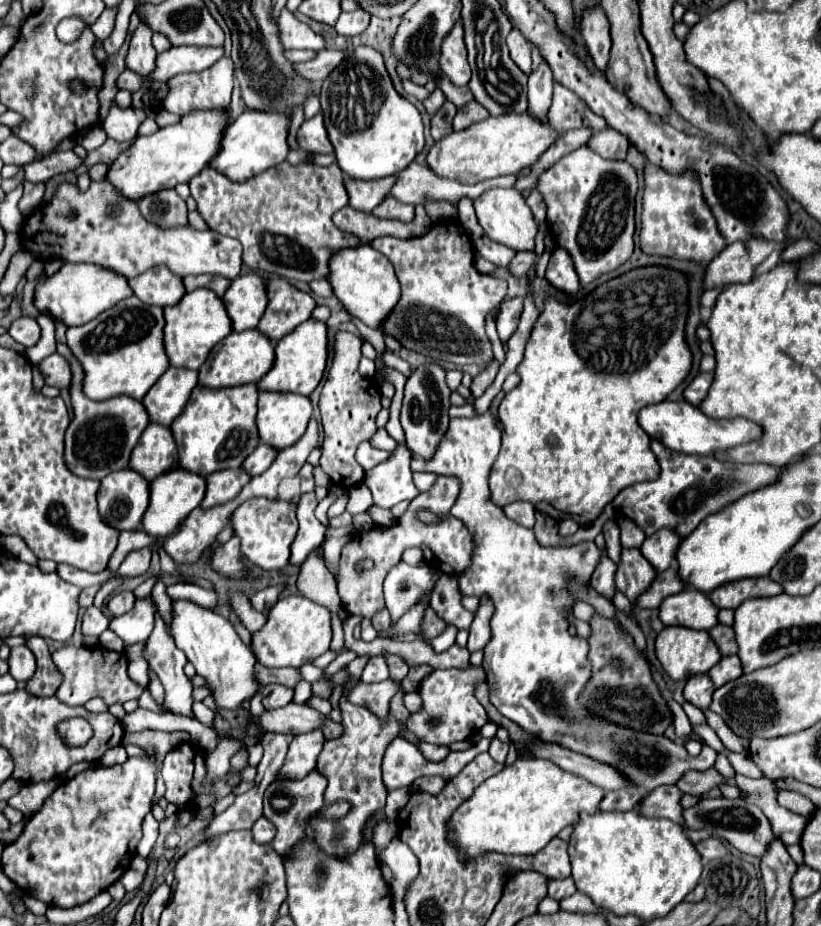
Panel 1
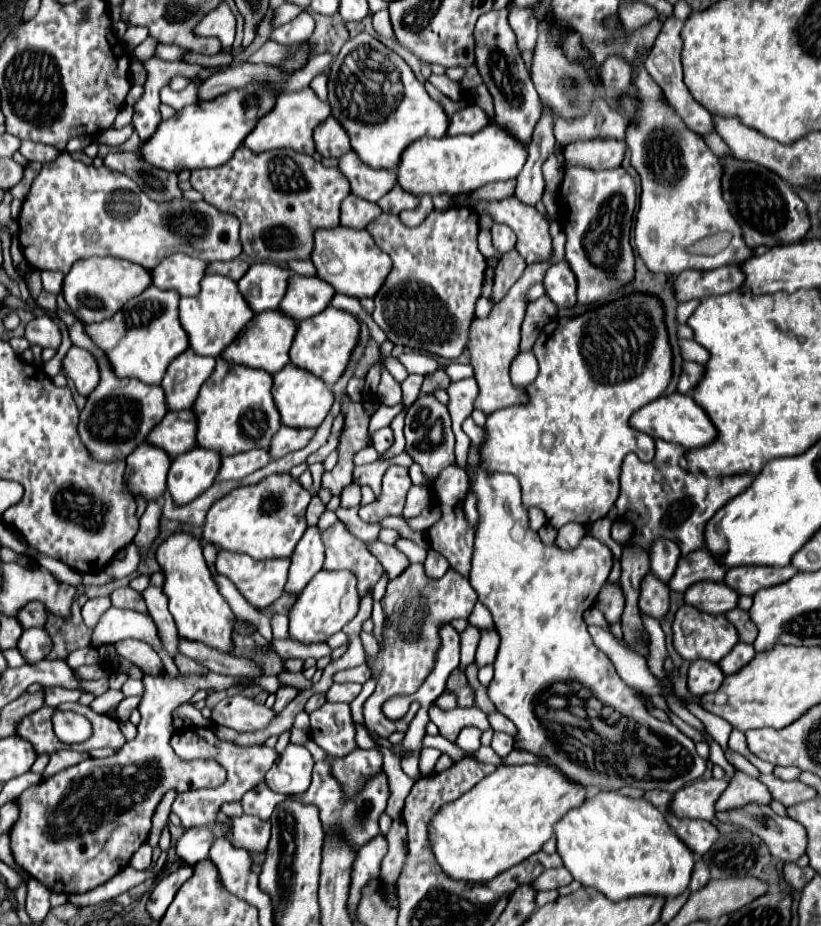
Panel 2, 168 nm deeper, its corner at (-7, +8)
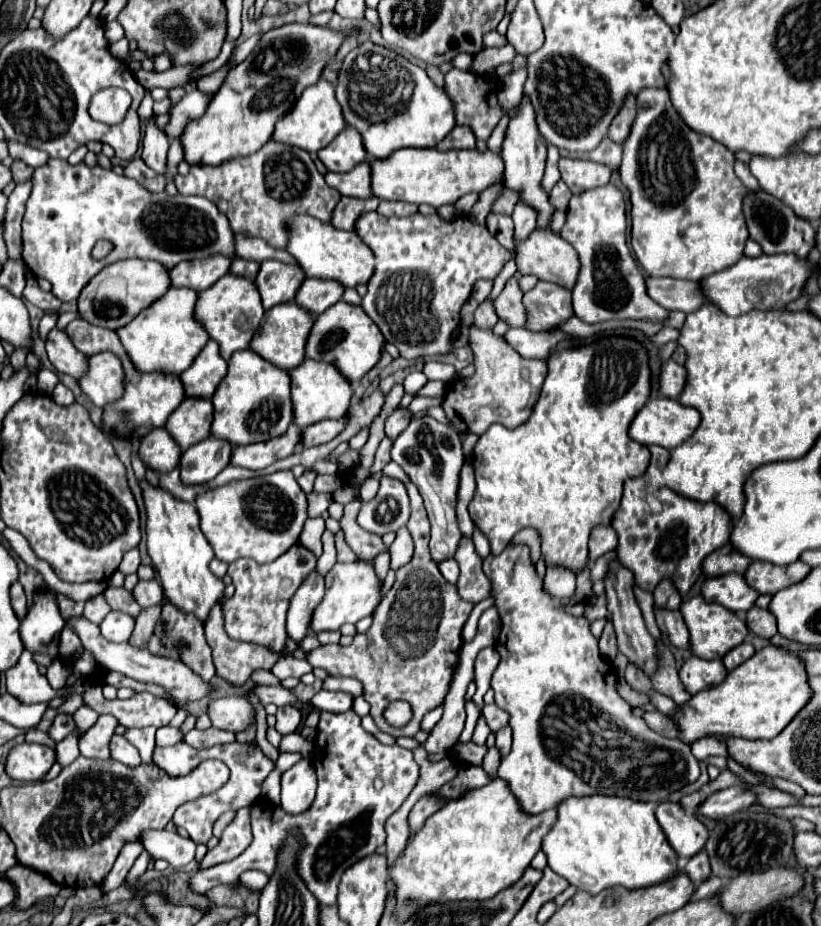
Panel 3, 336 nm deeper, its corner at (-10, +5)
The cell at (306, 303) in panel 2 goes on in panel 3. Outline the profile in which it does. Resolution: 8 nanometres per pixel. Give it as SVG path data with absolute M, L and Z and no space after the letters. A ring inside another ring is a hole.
M306 278L294 298L298 306L308 310L310 314L318 316L336 302L340 302L344 294L344 286L334 280L320 280L320 278Z

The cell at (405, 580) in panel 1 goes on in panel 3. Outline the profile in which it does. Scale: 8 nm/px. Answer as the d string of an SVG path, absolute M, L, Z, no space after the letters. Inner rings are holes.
M354 500L350 504L344 506L344 518L340 520L340 526L346 534L346 542L348 546L364 560L374 560L378 554L386 552L388 548L382 544L382 538L372 534L372 532L366 532L364 528L358 526L356 522L356 514L360 510L360 500Z

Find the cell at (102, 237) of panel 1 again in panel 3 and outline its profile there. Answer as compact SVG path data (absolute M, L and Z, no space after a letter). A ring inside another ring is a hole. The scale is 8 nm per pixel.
M48 160L44 166L34 170L32 194L26 202L22 220L22 260L34 276L46 278L52 284L54 296L58 296L62 302L76 300L92 276L118 260L156 260L170 268L182 260L208 258L210 254L226 254L228 258L236 258L236 242L228 218L218 210L218 206L214 206L214 202L206 198L180 194L168 196L166 192L152 194L132 178L118 176L100 166L88 168L84 162L72 166L68 160ZM102 238L110 238L112 252L106 258L96 260L92 258L92 250Z

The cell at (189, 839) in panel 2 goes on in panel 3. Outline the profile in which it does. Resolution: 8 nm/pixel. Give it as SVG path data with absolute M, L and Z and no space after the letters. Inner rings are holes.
M146 830L140 836L146 852L154 858L164 858L174 868L182 868L194 860L196 844L190 838L180 836L176 830Z

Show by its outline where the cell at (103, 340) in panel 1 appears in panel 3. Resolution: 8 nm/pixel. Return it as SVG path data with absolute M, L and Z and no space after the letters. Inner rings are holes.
M170 288L162 298L154 300L150 306L140 310L140 314L116 334L138 372L158 372L168 376L178 376L184 372L202 346L208 342L208 334L194 320L194 304L198 294L186 288Z

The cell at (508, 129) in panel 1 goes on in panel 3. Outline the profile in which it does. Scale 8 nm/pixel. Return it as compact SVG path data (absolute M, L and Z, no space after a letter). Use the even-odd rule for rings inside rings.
M402 148L386 160L372 162L372 192L380 200L402 200L410 204L430 204L440 208L454 204L470 192L482 192L494 182L502 182L504 162L500 154L486 150L436 150L436 148Z

